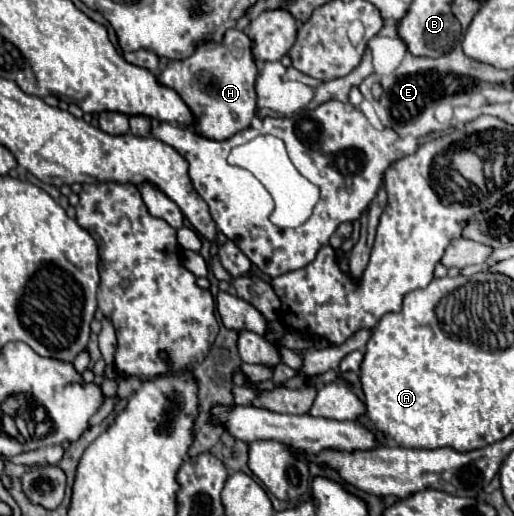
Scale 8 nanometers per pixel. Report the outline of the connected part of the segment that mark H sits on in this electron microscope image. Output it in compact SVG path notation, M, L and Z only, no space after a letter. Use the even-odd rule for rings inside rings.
M228 29L222 43L202 43L196 51L180 61L170 61L160 73L158 81L184 99L196 119L196 131L208 135L208 139L228 139L242 129L246 129L256 115L256 63L250 51L250 39L238 31ZM202 79L208 79L206 83Z

